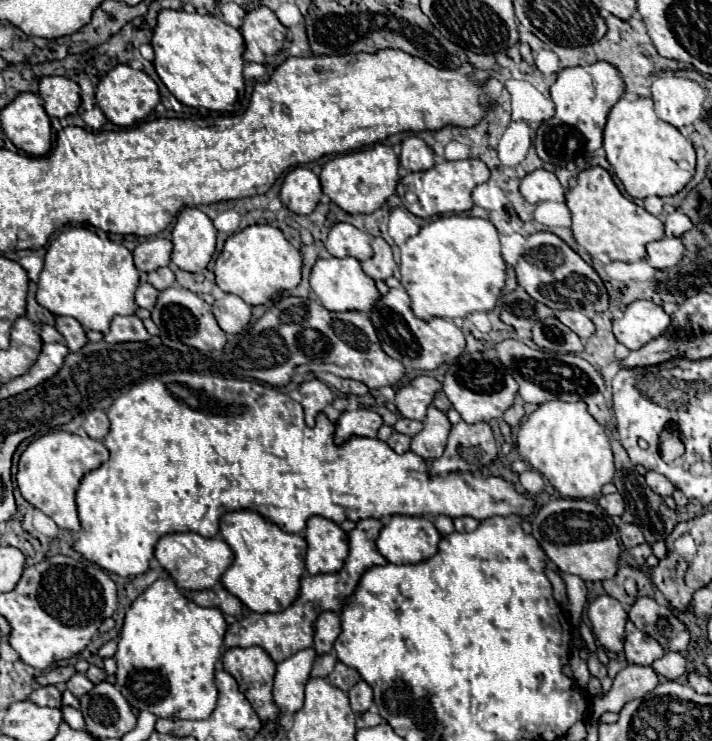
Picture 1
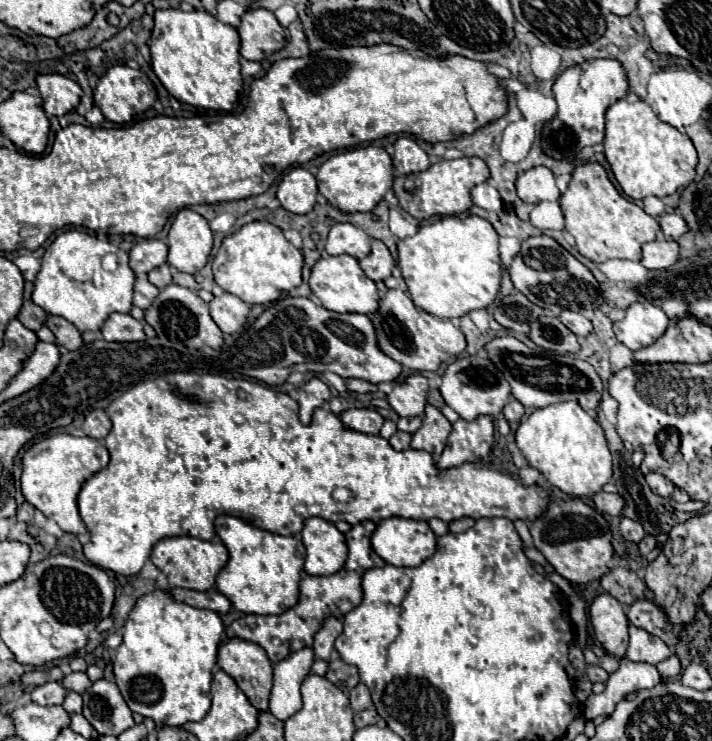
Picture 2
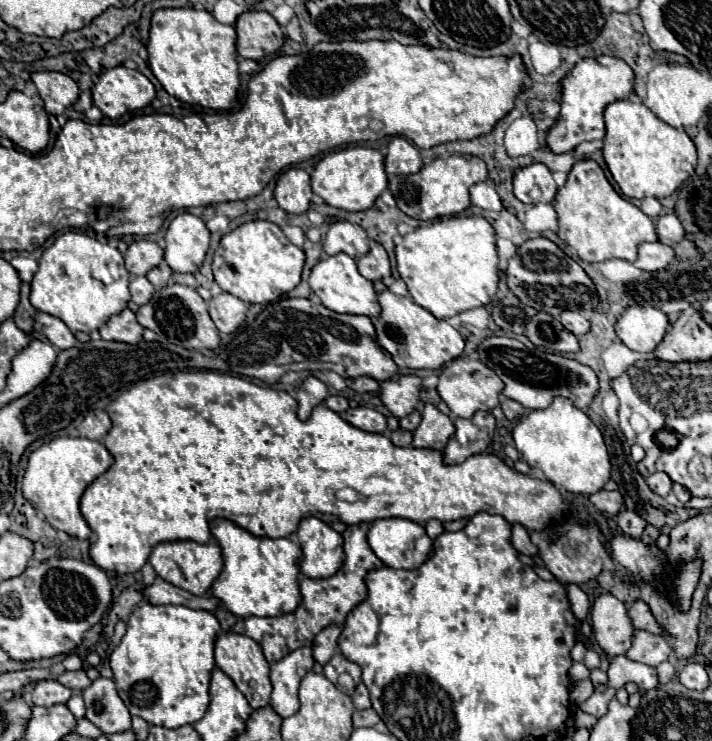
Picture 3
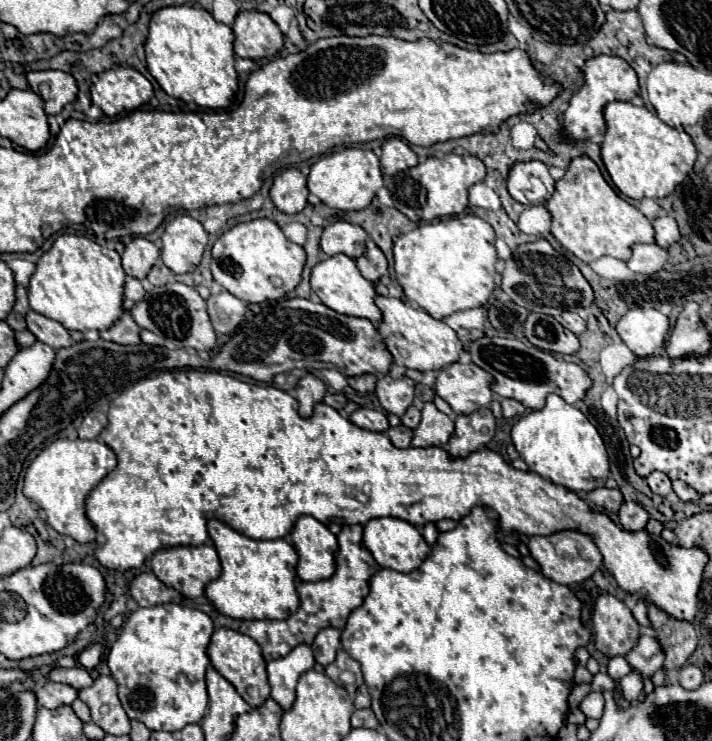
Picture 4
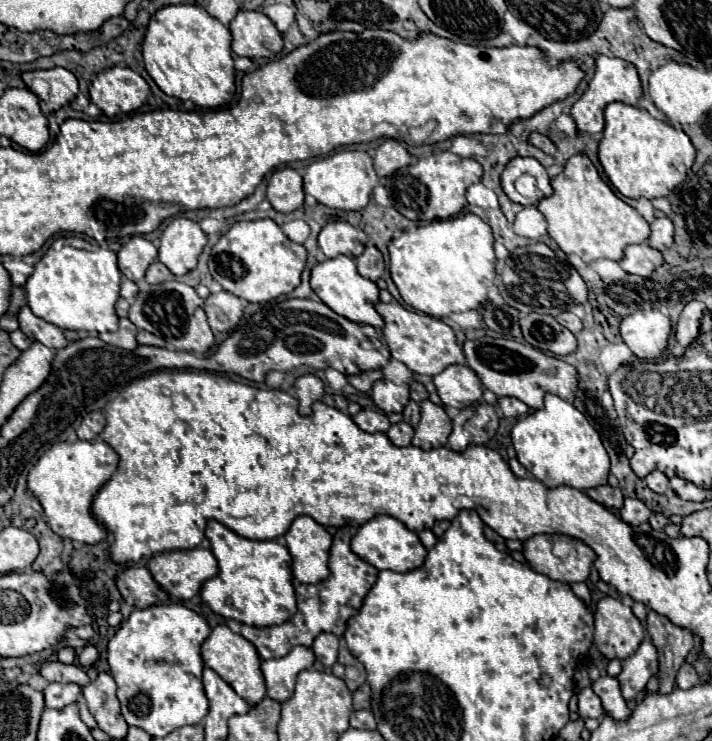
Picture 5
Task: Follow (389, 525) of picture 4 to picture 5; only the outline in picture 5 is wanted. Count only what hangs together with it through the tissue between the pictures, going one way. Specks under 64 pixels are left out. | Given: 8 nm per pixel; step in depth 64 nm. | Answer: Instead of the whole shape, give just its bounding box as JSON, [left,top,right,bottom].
[350,516,426,572]

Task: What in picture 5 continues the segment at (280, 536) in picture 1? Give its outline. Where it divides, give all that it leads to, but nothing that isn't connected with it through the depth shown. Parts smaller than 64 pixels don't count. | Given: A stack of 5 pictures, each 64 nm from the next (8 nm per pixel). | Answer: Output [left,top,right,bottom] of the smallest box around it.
[200,520,296,628]

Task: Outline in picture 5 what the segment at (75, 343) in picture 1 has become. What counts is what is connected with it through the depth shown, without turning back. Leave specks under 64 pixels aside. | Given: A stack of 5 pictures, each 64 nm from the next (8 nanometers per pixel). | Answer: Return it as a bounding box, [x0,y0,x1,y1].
[18,306,68,350]

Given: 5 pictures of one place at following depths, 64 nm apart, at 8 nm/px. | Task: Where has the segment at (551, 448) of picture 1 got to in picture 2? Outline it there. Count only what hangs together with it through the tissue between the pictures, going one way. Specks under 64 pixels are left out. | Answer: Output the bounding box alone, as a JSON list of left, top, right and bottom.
[516,400,612,496]

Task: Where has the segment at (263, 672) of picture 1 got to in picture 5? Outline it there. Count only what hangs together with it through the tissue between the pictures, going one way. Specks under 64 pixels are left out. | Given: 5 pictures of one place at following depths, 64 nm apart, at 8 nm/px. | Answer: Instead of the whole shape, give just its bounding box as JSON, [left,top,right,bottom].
[200,624,266,706]

